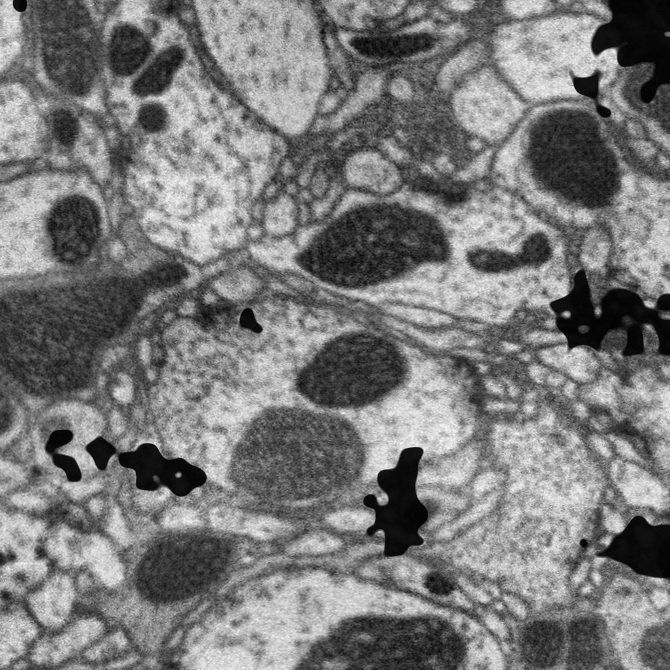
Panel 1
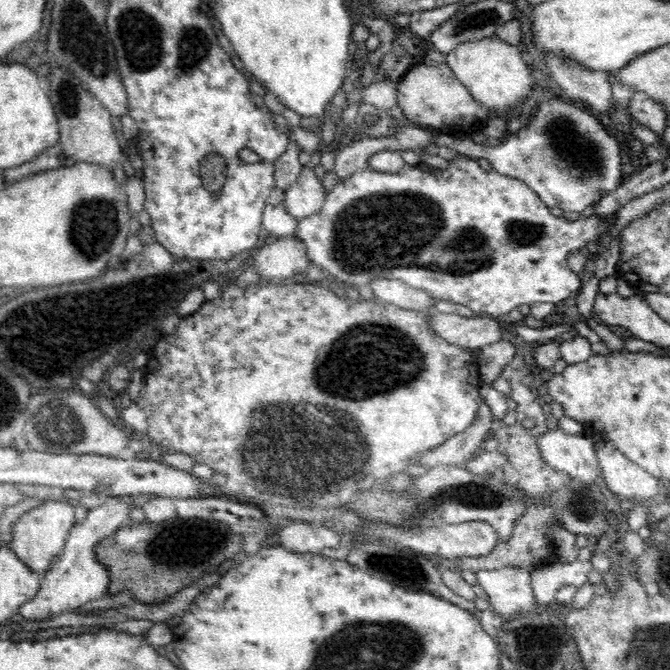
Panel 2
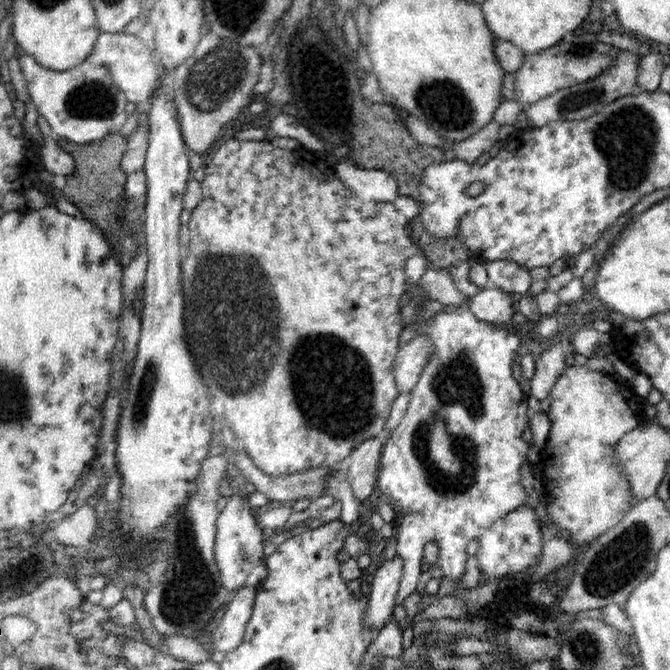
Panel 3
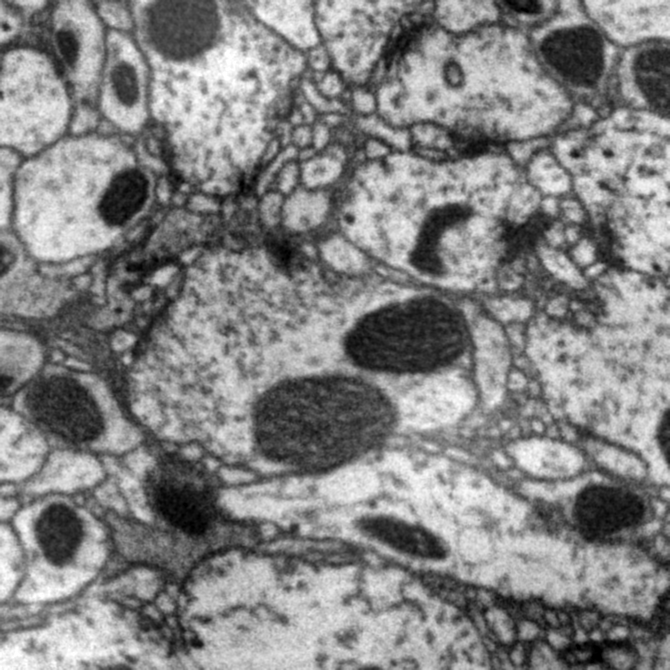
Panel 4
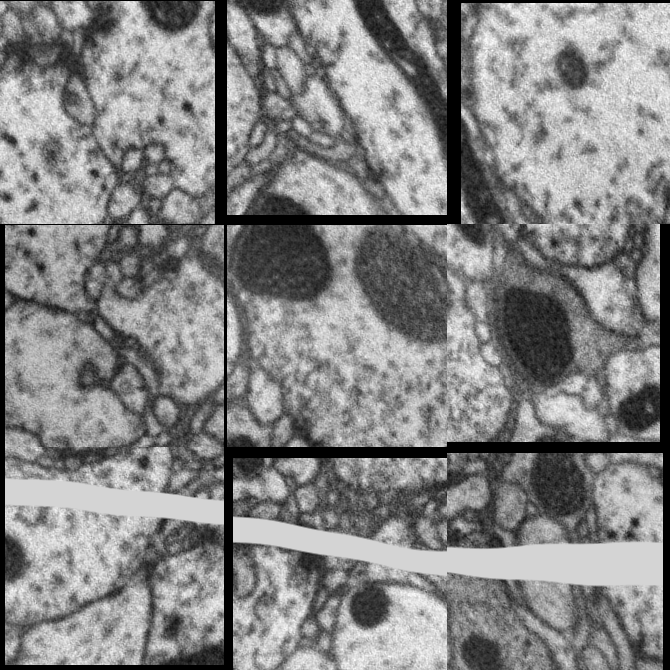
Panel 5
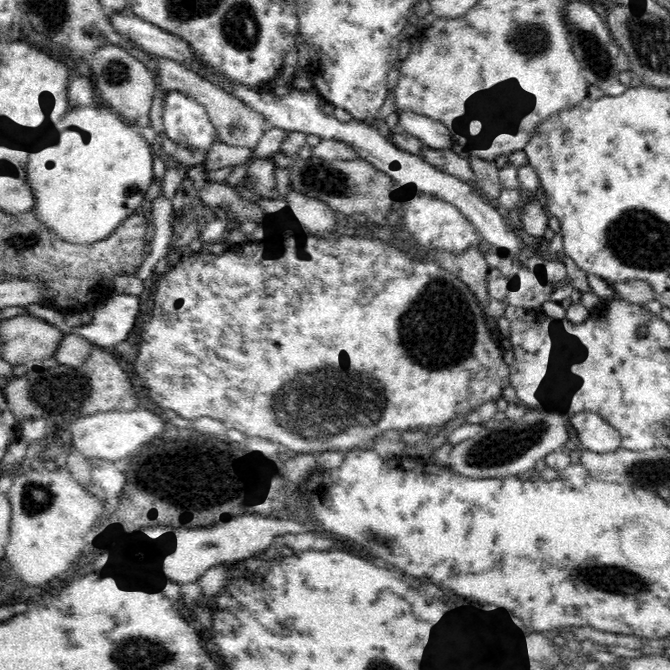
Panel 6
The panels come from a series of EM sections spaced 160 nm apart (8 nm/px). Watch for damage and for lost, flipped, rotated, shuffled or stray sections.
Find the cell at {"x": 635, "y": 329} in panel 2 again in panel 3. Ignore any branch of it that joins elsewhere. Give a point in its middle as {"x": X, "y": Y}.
{"x": 381, "y": 601}

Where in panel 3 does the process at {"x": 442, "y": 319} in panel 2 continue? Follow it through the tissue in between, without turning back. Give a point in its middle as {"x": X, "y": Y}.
{"x": 362, "y": 464}

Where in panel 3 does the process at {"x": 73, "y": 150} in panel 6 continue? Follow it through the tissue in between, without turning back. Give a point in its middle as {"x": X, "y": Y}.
{"x": 433, "y": 53}

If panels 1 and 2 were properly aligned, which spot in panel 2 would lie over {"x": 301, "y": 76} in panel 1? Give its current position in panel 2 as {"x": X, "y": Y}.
{"x": 320, "y": 78}

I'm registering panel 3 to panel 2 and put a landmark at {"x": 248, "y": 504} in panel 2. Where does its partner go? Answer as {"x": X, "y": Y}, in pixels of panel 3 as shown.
{"x": 155, "y": 260}

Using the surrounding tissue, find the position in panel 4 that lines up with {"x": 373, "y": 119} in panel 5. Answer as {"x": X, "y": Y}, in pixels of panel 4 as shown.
{"x": 468, "y": 488}

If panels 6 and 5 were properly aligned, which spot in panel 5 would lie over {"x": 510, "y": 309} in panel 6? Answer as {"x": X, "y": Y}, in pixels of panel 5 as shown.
{"x": 195, "y": 206}

